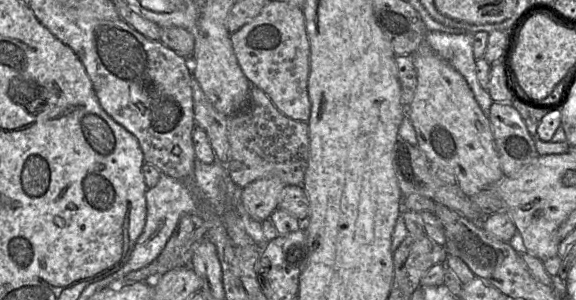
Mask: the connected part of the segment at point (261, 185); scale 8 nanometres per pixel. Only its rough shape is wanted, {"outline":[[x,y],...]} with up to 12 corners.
{"outline":[[277,177],[241,189],[248,215],[263,222],[278,208],[285,184]]}

